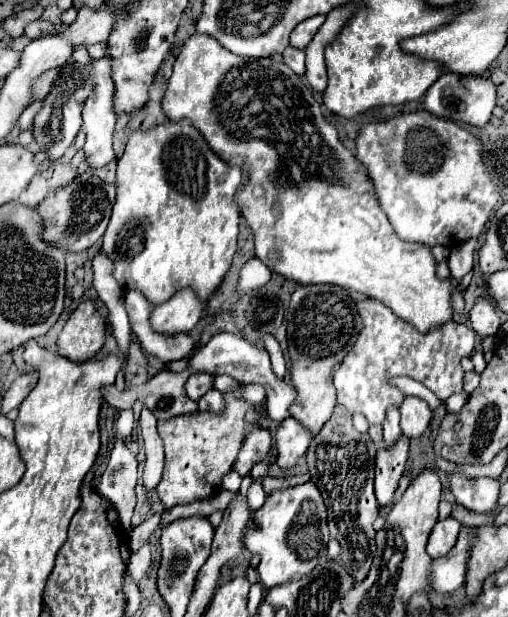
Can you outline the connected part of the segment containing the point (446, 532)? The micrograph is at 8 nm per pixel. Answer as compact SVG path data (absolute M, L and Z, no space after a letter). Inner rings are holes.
M445 519L445 521L437 521L435 529L431 531L429 535L429 545L427 545L427 553L433 557L433 559L439 559L439 557L445 557L451 547L455 545L457 541L457 535L459 535L459 527L461 523L457 519Z

